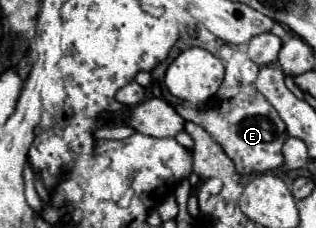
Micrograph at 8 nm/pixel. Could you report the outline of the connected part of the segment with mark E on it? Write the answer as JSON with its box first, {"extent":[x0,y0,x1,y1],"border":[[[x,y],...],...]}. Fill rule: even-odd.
{"extent":[174,86,286,174],"border":[[[244,86],[242,92],[230,100],[220,102],[220,106],[210,110],[198,110],[184,104],[174,104],[176,112],[186,120],[202,126],[226,152],[226,156],[234,162],[238,174],[262,174],[282,166],[282,144],[286,140],[286,126],[280,120],[278,112],[266,102],[266,98],[254,88]]]}

